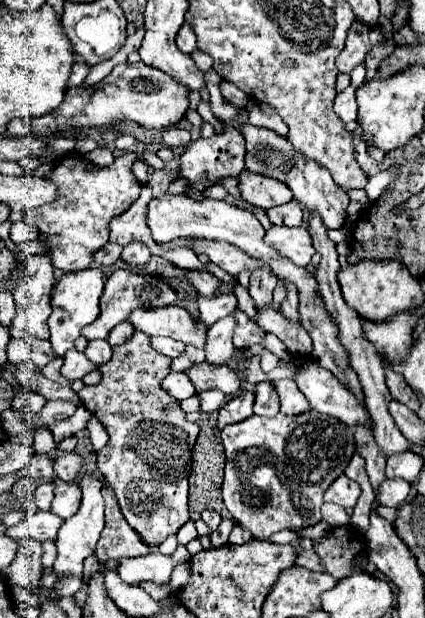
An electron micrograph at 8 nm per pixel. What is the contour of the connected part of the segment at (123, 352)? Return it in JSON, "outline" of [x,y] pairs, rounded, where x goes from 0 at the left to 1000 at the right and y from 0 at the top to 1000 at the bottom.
{"outline":[[[318,537],[308,550],[266,563],[266,579],[238,592],[238,618],[214,628],[195,628],[186,644],[195,657],[247,689],[256,702],[256,715],[247,725],[228,731],[228,754],[242,767],[247,780],[275,799],[280,822],[299,841],[299,848],[327,864],[327,871],[351,883],[374,883],[393,867],[416,864],[416,858],[445,841],[440,825],[440,793],[445,793],[445,767],[449,767],[449,728],[468,702],[468,689],[440,683],[435,667],[421,660],[416,647],[384,638],[374,628],[379,615],[402,602],[402,579],[369,573],[351,560],[355,544],[336,544]]]}

